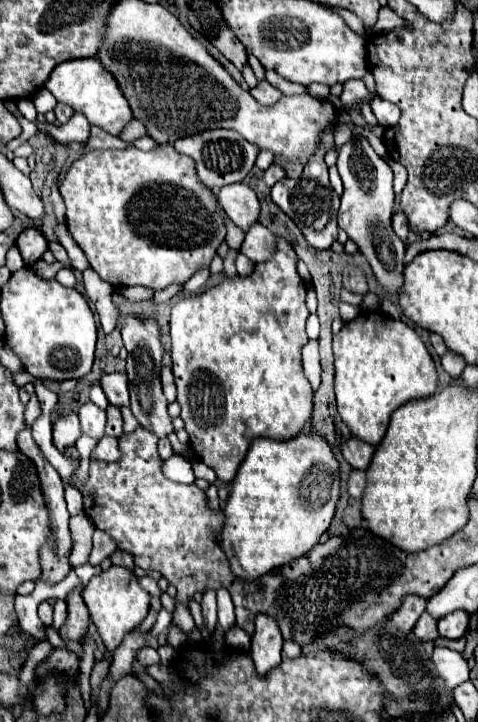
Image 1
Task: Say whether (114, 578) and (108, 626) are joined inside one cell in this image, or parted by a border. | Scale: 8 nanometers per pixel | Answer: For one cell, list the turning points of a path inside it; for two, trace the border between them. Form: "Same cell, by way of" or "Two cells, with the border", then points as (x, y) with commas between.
Same cell, by way of (109, 601)

